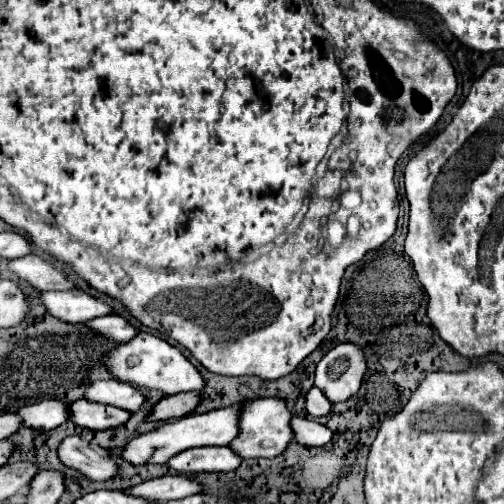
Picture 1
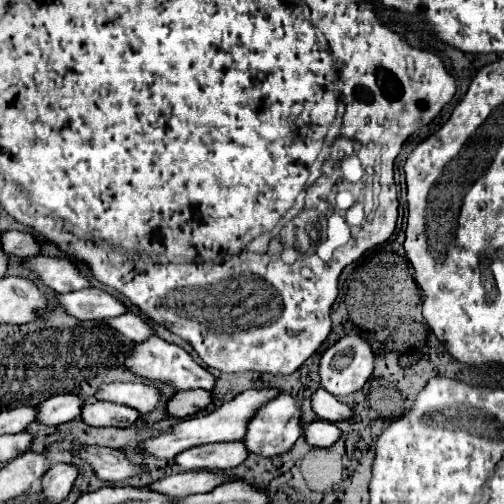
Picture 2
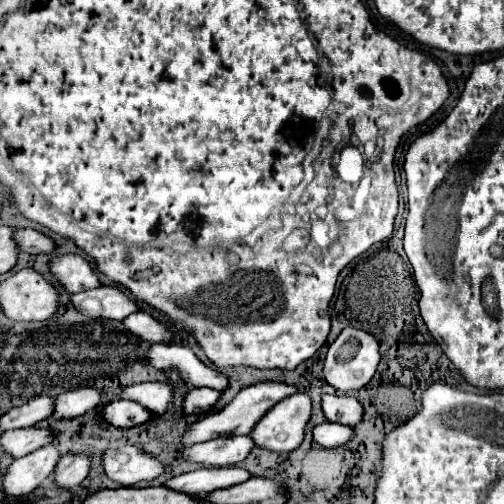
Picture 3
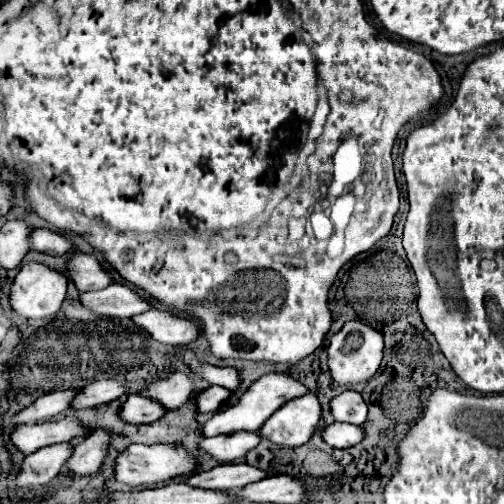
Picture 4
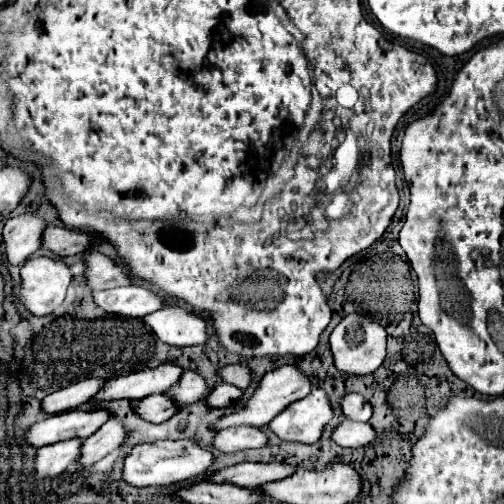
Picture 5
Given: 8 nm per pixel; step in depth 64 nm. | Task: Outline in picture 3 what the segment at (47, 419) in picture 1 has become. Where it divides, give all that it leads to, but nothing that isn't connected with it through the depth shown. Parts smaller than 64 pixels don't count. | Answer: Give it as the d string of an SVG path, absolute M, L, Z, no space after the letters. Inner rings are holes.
M78 388L58 396L54 418L76 418L94 410L104 396L104 388Z

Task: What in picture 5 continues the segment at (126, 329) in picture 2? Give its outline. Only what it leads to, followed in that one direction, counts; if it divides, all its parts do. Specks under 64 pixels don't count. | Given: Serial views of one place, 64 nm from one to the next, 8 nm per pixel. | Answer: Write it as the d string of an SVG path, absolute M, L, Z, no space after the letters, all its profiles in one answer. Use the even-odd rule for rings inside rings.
M166 306L144 316L144 322L156 336L170 346L202 346L208 342L206 320L182 306Z

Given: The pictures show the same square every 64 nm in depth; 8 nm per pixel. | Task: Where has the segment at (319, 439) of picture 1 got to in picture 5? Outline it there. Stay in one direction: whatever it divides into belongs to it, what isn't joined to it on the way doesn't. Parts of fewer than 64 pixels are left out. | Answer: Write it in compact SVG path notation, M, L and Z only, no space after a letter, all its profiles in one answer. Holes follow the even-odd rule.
M344 420L334 430L332 440L344 448L364 448L364 444L372 444L372 440L376 440L376 430L368 422Z

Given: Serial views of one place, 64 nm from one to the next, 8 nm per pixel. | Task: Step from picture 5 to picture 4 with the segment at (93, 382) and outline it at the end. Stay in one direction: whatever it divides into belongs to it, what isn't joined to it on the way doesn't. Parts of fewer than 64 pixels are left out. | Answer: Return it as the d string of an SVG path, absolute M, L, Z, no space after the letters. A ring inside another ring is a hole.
M80 388L64 390L64 392L50 392L50 394L40 396L32 406L28 406L26 410L22 410L14 418L14 424L34 424L34 422L50 420L50 418L54 418L60 412L66 412L72 406L72 396L78 390Z

